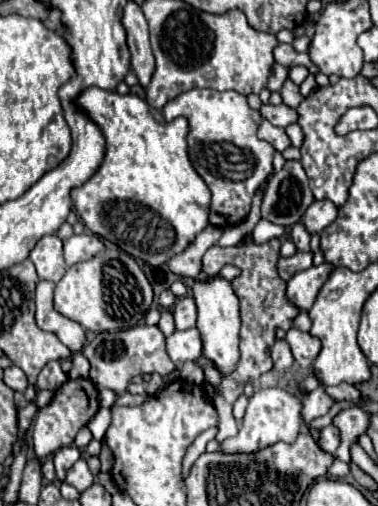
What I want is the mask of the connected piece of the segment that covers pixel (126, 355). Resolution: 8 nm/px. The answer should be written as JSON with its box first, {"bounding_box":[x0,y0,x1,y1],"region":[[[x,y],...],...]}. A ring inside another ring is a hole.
{"bounding_box":[82,325,176,395],"region":[[[134,325],[124,331],[116,333],[98,333],[82,351],[86,359],[90,361],[90,379],[98,389],[114,389],[120,395],[126,393],[128,381],[136,375],[144,373],[154,373],[158,371],[160,375],[168,375],[170,371],[176,369],[176,365],[170,361],[166,347],[164,347],[164,333],[158,329],[158,325]]]}

